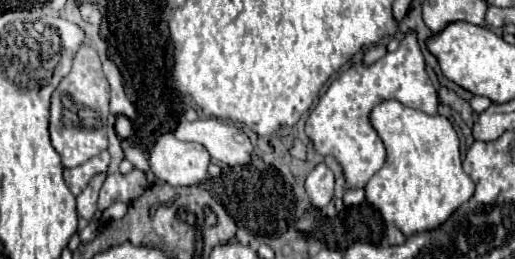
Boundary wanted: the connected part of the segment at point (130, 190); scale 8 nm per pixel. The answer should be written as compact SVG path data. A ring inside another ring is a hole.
M110 122L108 138L110 138L108 150L112 154L112 162L110 162L110 168L108 168L104 186L100 190L100 198L98 198L98 210L100 212L104 212L114 202L126 202L128 204L148 188L148 180L146 180L146 174L142 170L134 168L128 174L122 174L118 170L118 162L124 158L124 154L122 154L122 148L118 144L118 136L112 130L112 122Z

